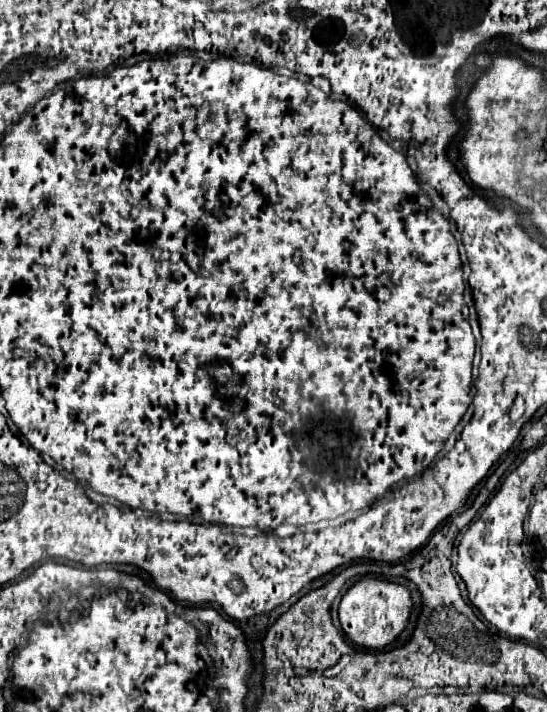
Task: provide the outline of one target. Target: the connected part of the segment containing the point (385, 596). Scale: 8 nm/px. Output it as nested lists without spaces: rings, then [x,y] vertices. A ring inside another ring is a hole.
[[[363,577],[359,579],[341,599],[339,603],[339,621],[345,635],[359,647],[379,651],[393,641],[399,639],[399,635],[407,629],[413,613],[413,595],[409,587],[381,581],[375,577]]]

